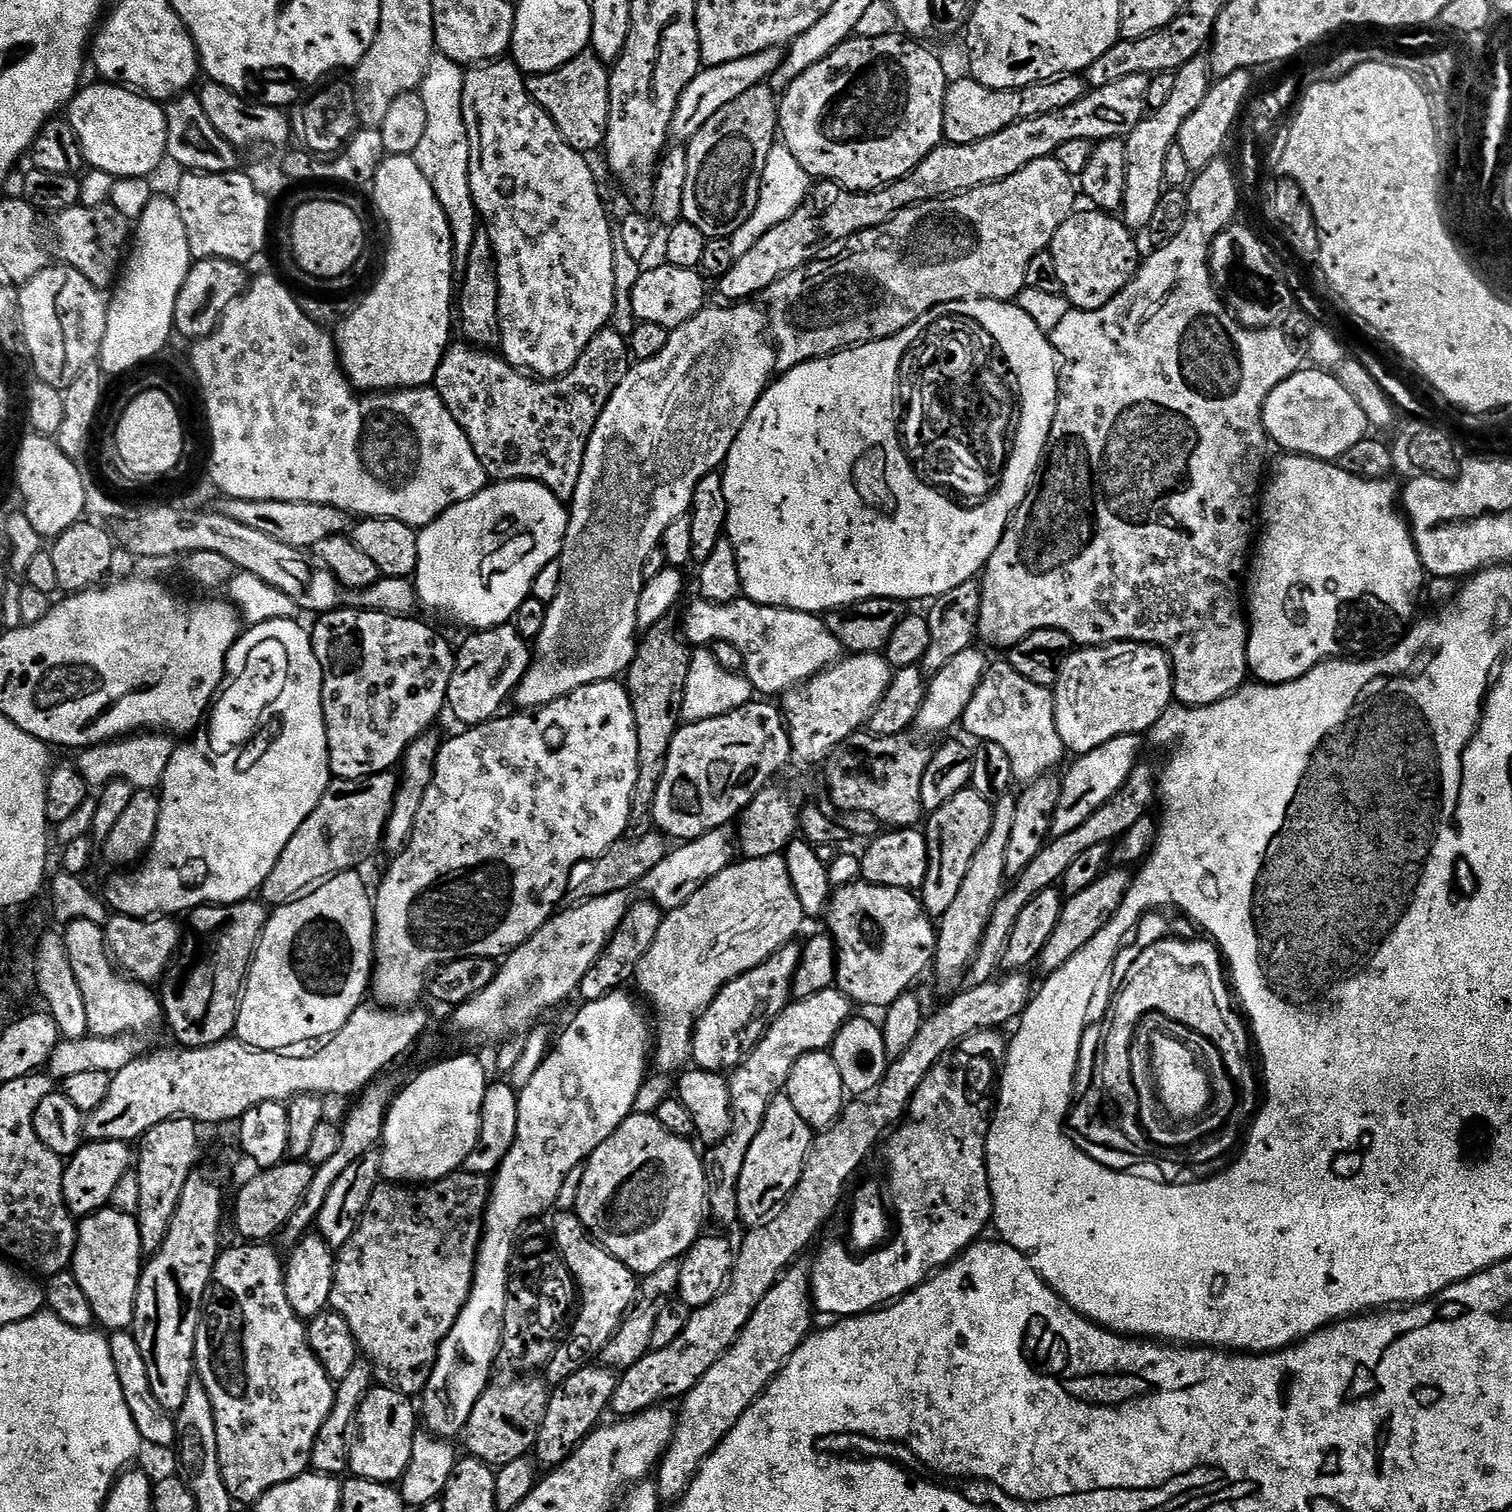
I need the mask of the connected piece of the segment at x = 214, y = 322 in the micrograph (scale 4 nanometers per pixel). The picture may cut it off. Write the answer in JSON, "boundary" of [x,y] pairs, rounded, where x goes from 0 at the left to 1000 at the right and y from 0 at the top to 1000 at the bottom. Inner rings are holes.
{"boundary":[[[130,172],[123,181],[123,187],[120,187],[120,192],[118,194],[118,200],[115,202],[115,217],[124,224],[129,226],[139,222],[146,215],[148,206],[161,194],[165,187],[162,175],[155,175],[153,172]]]}

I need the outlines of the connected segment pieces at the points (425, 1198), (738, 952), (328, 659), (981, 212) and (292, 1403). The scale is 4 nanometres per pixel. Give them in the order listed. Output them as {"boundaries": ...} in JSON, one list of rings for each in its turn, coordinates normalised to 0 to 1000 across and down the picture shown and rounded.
{"boundaries":[[[[309,774],[280,784],[252,782],[237,806],[235,816],[224,826],[218,865],[229,872],[236,892],[246,903],[248,912],[253,917],[275,925],[283,915],[291,888],[298,882],[300,874],[303,874],[312,853],[323,790],[323,778]]],[[[518,565],[499,567],[498,569],[492,567],[490,569],[490,571],[489,570],[482,571],[480,575],[478,575],[474,579],[470,581],[470,583],[464,586],[453,598],[444,601],[440,605],[439,609],[435,612],[435,620],[433,620],[433,626],[430,626],[430,628],[427,628],[427,634],[425,634],[425,636],[421,640],[419,651],[423,653],[424,657],[431,663],[431,669],[434,671],[434,677],[433,675],[433,704],[437,709],[447,710],[456,706],[458,700],[458,685],[460,681],[460,677],[463,675],[463,671],[468,667],[470,663],[472,663],[474,657],[485,647],[499,642],[499,639],[501,639],[504,636],[507,636],[507,634],[512,632],[519,624],[524,624],[527,621],[526,618],[528,618],[529,613],[533,610],[530,597],[528,597],[527,592],[525,591],[525,586],[522,583],[522,578],[520,575]]],[[[226,401],[222,403],[221,405],[216,405],[214,405],[211,408],[212,410],[209,413],[206,413],[205,420],[206,422],[206,427],[208,427],[208,433],[210,435],[210,438],[213,440],[213,446],[214,446],[214,453],[213,454],[213,467],[214,468],[214,477],[216,478],[216,491],[217,491],[217,506],[218,507],[218,509],[220,510],[220,514],[224,516],[239,516],[239,515],[242,515],[243,513],[247,513],[247,512],[250,512],[251,511],[255,511],[259,509],[261,509],[263,506],[267,503],[267,497],[272,493],[274,489],[277,487],[281,486],[284,483],[283,481],[286,478],[288,478],[288,476],[291,474],[291,470],[294,470],[295,464],[296,462],[296,454],[298,454],[298,451],[299,450],[299,446],[300,446],[300,443],[302,442],[302,431],[300,429],[298,429],[296,427],[296,423],[294,421],[290,421],[290,419],[288,418],[287,416],[285,415],[283,413],[280,413],[279,411],[275,410],[276,409],[273,409],[272,407],[259,407],[258,406],[255,406],[255,405],[244,405],[239,402],[233,402],[232,401]]],[[[694,104],[692,106],[685,106],[681,107],[673,115],[671,115],[665,119],[661,119],[657,122],[650,122],[643,124],[640,127],[634,127],[633,130],[625,130],[623,132],[613,132],[612,135],[606,135],[603,138],[597,138],[591,144],[589,144],[583,149],[576,151],[563,156],[560,159],[561,167],[556,169],[554,172],[544,172],[540,171],[531,177],[521,180],[508,190],[507,198],[507,214],[509,218],[509,224],[513,231],[513,242],[517,247],[522,246],[525,242],[532,241],[534,238],[543,238],[544,235],[551,235],[553,233],[557,233],[560,230],[567,230],[568,228],[575,228],[583,224],[589,224],[599,216],[607,213],[610,208],[618,205],[618,202],[623,202],[634,198],[666,198],[669,199],[678,190],[679,176],[681,176],[681,171],[684,168],[691,166],[695,162],[697,155],[702,147],[708,143],[712,137],[713,124],[710,121],[710,116],[700,108],[700,105]]],[[[159,821],[157,825],[149,825],[146,827],[140,841],[140,848],[137,857],[135,858],[132,878],[130,881],[128,907],[134,914],[136,922],[139,922],[139,930],[142,933],[142,940],[144,946],[144,967],[147,972],[147,980],[149,980],[149,985],[157,995],[169,995],[169,993],[173,991],[181,983],[187,983],[187,980],[192,980],[204,973],[210,946],[213,946],[222,927],[223,916],[217,911],[217,907],[204,889],[204,879],[202,874],[199,873],[197,869],[194,869],[194,864],[192,864],[192,858],[189,858],[188,834],[182,825],[180,825],[181,826],[177,825],[180,824],[175,821]]]]}

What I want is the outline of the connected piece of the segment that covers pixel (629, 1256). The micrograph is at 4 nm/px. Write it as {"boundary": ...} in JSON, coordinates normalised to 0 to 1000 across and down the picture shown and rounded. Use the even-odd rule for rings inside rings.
{"boundary":[[[419,737],[412,741],[409,745],[409,747],[406,747],[406,750],[403,750],[403,753],[401,753],[401,755],[398,755],[398,758],[396,758],[396,761],[393,761],[386,771],[385,782],[382,784],[382,792],[380,801],[384,805],[384,808],[389,812],[392,819],[395,820],[403,829],[406,829],[406,832],[409,832],[409,835],[411,835],[417,841],[420,841],[421,845],[429,844],[433,843],[433,840],[440,837],[440,835],[450,833],[464,817],[463,812],[466,810],[466,804],[467,807],[467,800],[468,799],[468,776],[464,763],[463,765],[460,763],[460,759],[458,756],[457,753],[443,750],[443,747],[440,747],[438,745],[438,742],[434,741],[433,737]]]}

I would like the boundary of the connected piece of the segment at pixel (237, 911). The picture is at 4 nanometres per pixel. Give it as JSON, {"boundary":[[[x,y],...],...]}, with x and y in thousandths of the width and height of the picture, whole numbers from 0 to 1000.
{"boundary":[[[169,594],[160,595],[158,598],[127,601],[124,606],[124,614],[123,611],[120,619],[116,643],[116,640],[112,642],[107,649],[107,672],[116,685],[117,691],[136,693],[155,683],[160,654],[178,605],[177,599]]]}

